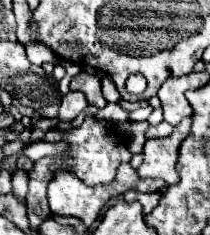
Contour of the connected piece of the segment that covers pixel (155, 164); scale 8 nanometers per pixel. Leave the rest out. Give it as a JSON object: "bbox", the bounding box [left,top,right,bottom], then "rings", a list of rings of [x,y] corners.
{"bbox":[138,119,190,185],"rings":[[[182,119],[176,127],[174,133],[162,139],[148,139],[144,145],[144,163],[138,169],[140,177],[150,177],[150,179],[164,179],[168,185],[174,185],[180,181],[176,173],[176,159],[178,159],[178,149],[182,141],[190,133],[190,119]]]}

